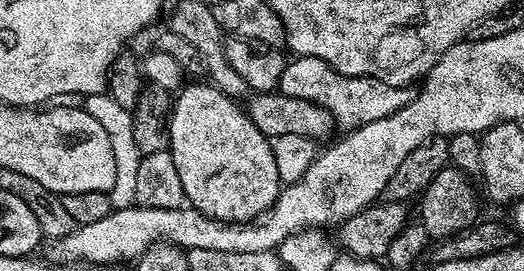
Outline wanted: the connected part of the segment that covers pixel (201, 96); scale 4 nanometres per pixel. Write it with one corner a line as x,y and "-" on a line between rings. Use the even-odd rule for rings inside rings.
187,84
173,98
170,111
170,154
180,174
180,187
184,187
186,201
199,209
205,217
231,223
257,221
274,205
280,192
276,160
273,158
271,138
258,130
256,123
246,114
237,100
226,97
214,84

